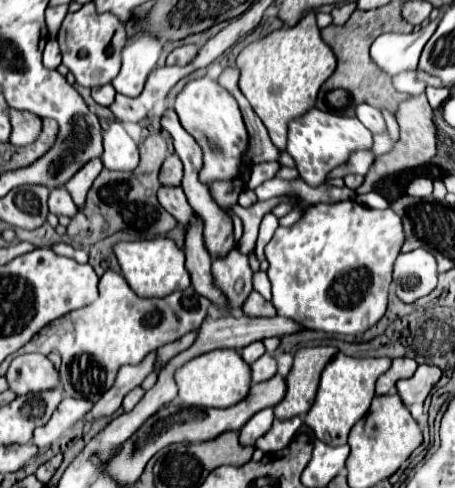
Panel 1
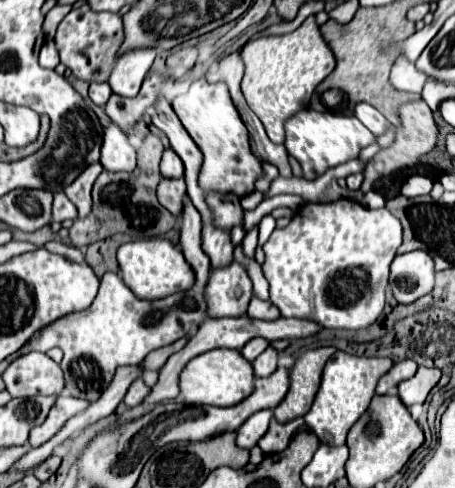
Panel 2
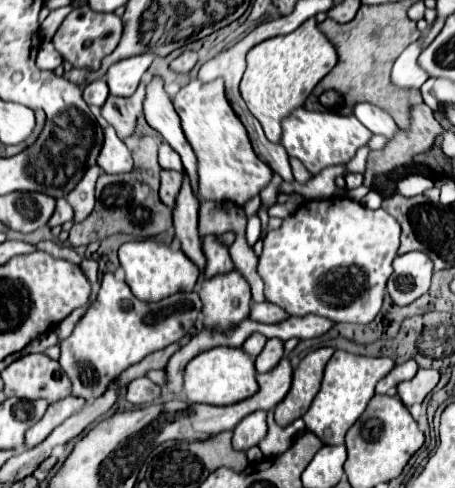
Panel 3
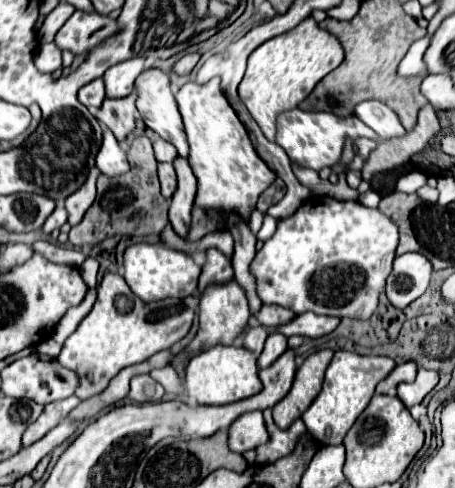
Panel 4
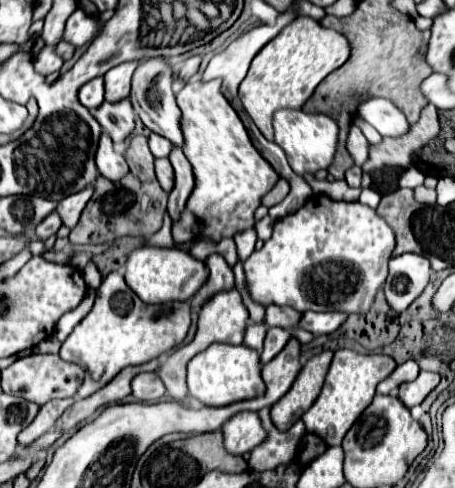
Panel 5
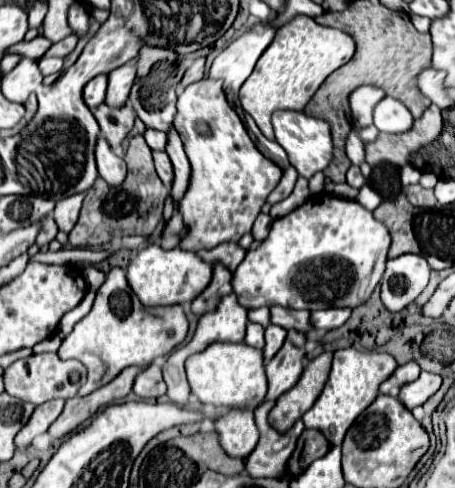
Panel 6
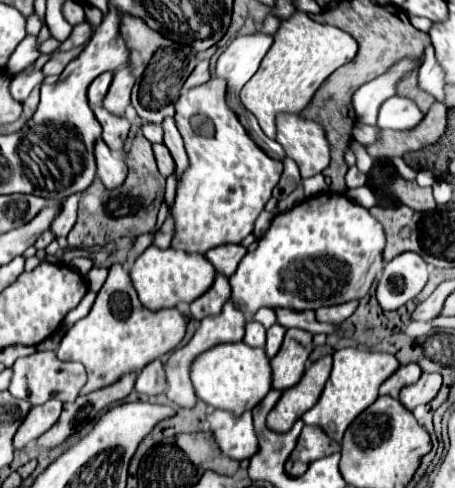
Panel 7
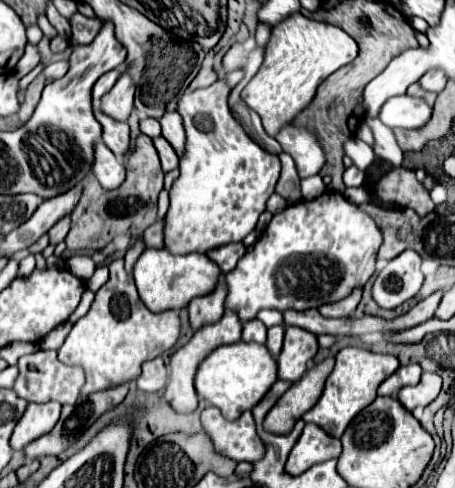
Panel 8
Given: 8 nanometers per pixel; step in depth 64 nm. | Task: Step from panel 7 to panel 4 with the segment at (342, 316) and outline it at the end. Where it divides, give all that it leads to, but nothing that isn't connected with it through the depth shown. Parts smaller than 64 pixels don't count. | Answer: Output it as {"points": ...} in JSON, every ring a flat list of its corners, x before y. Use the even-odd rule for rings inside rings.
{"points":[[304,312,304,314,298,314,292,322,284,324,276,330,284,332,286,336,302,334,308,338,318,338,318,336,330,334,338,324,340,324,340,318,336,318,336,316,320,316,314,312]]}

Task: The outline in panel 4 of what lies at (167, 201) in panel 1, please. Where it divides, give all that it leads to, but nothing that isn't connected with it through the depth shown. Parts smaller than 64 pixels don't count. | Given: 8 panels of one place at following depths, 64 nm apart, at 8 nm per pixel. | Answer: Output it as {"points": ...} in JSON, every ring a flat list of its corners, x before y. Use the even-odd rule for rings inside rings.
{"points":[[160,162,158,164,158,178,160,178,160,184,162,184,162,196,172,198,172,192,176,190,176,172,174,172,172,164]]}

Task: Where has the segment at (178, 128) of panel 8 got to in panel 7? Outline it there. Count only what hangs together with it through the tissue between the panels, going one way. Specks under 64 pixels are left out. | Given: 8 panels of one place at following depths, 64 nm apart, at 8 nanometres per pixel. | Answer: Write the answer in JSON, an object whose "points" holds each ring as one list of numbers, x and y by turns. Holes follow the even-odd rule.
{"points":[[164,118,162,128,164,128,164,144,172,152,172,158,176,162,176,174,180,176,182,170,186,168,186,164,188,164,188,156,186,156,186,150,184,150,184,140,182,140,178,128,176,128,174,118]]}

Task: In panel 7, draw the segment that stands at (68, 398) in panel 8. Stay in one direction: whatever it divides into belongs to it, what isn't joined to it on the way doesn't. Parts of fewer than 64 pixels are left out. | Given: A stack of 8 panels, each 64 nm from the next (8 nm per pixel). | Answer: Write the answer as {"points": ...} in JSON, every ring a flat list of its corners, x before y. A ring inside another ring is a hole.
{"points":[[34,352,32,356,18,358,14,362,14,376,10,382,12,396,20,400,28,400,30,404,44,404,50,398,56,398,60,402,74,402,78,398,80,388,86,384,86,370,80,362,62,362,56,358,56,352]]}

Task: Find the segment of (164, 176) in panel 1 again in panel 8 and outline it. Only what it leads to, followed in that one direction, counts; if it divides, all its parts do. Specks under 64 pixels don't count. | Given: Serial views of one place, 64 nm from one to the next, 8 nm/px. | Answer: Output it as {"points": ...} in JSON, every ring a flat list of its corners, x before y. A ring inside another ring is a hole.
{"points":[[144,118,144,120,140,120,140,130,144,134,148,134,150,138,156,138,156,136,162,134,160,132,160,122,156,118]]}

